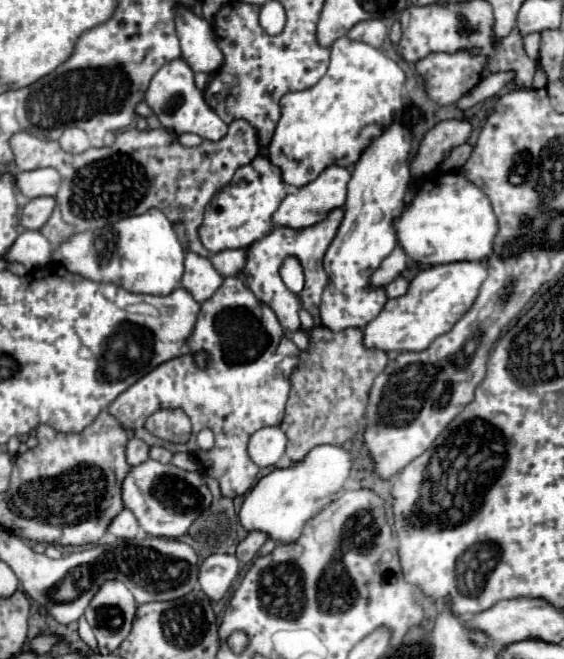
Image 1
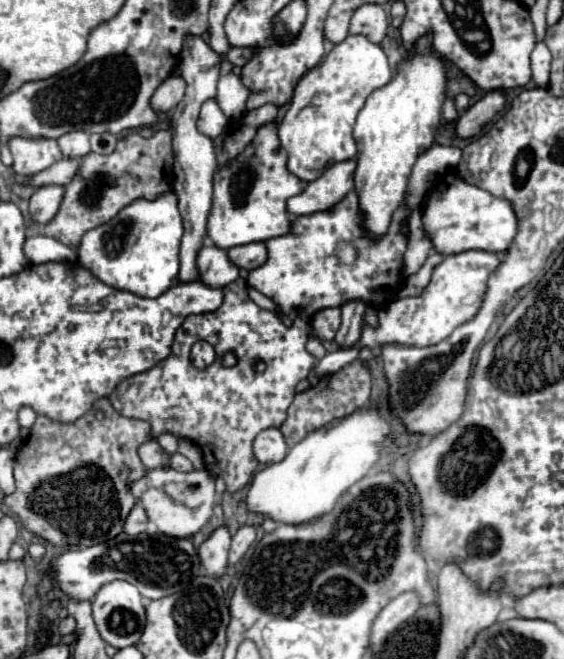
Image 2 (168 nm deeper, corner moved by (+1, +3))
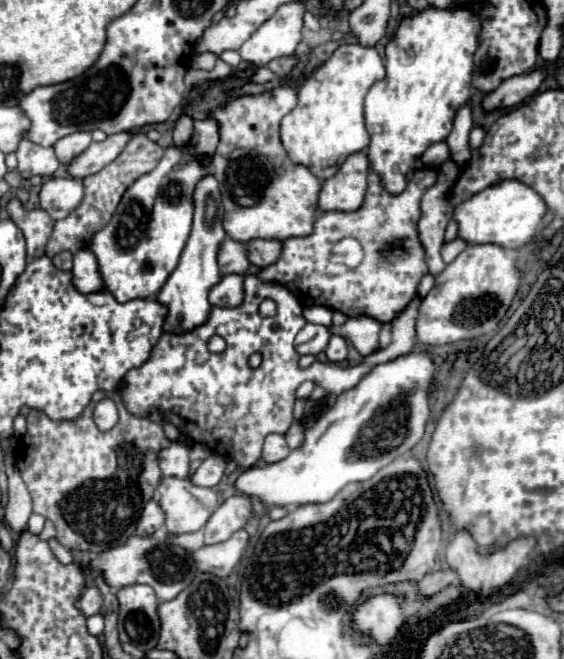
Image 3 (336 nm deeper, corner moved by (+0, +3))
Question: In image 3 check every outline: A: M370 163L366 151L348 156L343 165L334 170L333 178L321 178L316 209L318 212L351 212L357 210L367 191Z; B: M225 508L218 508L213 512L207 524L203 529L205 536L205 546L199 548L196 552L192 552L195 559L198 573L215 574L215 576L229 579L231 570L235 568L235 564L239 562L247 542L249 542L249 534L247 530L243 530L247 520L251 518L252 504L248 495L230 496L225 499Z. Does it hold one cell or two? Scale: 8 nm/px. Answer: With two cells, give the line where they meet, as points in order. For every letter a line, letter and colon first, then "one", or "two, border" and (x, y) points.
A: one
B: two, border (242, 529), (237, 529), (227, 539), (218, 543), (205, 545)

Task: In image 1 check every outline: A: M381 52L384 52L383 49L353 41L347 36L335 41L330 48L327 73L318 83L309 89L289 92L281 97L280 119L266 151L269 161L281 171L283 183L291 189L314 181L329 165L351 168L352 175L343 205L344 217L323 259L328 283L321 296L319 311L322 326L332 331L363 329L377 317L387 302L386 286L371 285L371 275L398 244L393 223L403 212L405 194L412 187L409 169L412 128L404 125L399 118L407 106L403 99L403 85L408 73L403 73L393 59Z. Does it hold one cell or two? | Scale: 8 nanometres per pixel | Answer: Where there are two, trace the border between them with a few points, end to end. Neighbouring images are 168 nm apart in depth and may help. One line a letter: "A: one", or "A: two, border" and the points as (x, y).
A: two, border (399, 118), (375, 138), (362, 151), (356, 163), (350, 167)

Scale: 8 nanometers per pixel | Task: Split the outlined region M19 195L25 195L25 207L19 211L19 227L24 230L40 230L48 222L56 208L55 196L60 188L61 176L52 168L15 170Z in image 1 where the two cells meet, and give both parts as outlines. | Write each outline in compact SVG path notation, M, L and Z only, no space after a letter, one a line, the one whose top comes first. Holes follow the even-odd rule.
M52 168L33 169L31 171L15 170L16 185L19 195L25 200L36 197L54 197L60 188L61 176Z
M36 197L36 199L30 199L25 201L27 205L23 207L21 205L19 211L19 227L24 230L40 230L43 225L48 222L48 219L52 217L52 214L56 208L56 202L54 197Z

